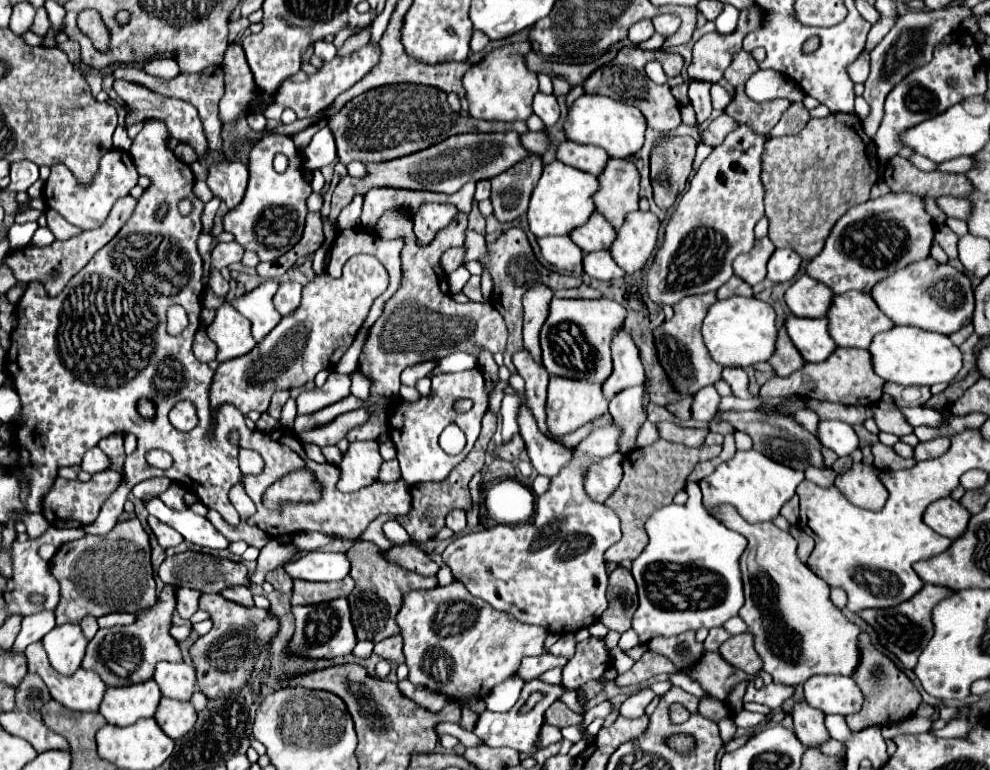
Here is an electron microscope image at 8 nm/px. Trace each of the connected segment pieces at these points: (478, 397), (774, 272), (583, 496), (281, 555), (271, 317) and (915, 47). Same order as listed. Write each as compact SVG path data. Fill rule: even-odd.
M470 369L462 373L440 373L432 377L432 391L428 397L420 397L418 401L398 401L392 409L394 421L390 421L390 439L394 441L398 449L398 461L402 479L410 485L422 483L422 481L442 481L450 475L450 471L472 451L478 433L480 433L480 421L482 415L488 409L488 399L484 393L484 377L480 369ZM470 399L474 405L466 413L458 413L454 409L456 401ZM450 423L458 425L466 435L466 447L458 455L448 455L440 449L438 437Z
M776 249L768 261L768 279L772 283L790 281L800 269L800 255L792 249Z
M612 419L608 425L596 427L584 441L574 447L572 461L556 475L550 477L550 487L546 493L536 497L536 513L524 525L494 525L476 533L456 535L442 553L442 561L452 569L456 581L460 581L472 595L484 599L494 609L510 613L514 619L530 625L540 625L548 633L564 635L576 633L600 619L608 601L608 573L604 551L614 545L620 535L620 521L612 509L592 501L584 491L584 477L590 465L612 455L620 447L622 429Z
M274 539L262 549L262 563L258 563L256 573L250 577L252 583L264 583L264 577L268 571L288 563L296 555L296 547L292 543L276 543Z
M264 281L250 293L244 293L232 301L232 307L252 323L252 335L260 341L280 321L280 313L274 309L272 297L278 289L278 281Z
M952 5L940 11L910 11L896 19L890 33L870 51L872 69L870 69L870 77L864 83L866 85L864 99L870 105L870 117L864 121L864 131L868 133L868 137L874 137L880 127L880 119L884 115L884 99L890 93L890 89L898 85L910 71L926 65L932 59L934 45L940 43L948 33L958 29L958 25L970 15L972 15L970 9Z

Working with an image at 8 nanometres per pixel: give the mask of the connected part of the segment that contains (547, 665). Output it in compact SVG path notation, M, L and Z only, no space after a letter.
M542 653L538 657L524 657L524 661L520 663L520 669L518 669L518 675L526 681L532 681L536 679L540 673L548 671L548 669L554 669L554 667L564 667L568 659L564 657L556 657L552 653Z

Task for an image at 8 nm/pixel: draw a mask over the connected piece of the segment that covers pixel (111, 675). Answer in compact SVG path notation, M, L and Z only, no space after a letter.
M166 585L164 591L158 595L156 605L152 609L144 609L144 613L136 613L136 621L132 625L98 629L98 633L86 647L82 667L96 671L106 685L120 687L152 679L158 661L176 661L176 663L182 661L180 647L176 639L170 635L174 609L176 609L174 587Z

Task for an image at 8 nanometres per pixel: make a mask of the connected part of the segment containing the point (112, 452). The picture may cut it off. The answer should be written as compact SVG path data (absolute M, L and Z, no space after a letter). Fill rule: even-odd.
M108 435L108 437L104 437L104 439L98 443L98 447L100 447L110 459L114 459L114 457L118 457L118 455L124 455L124 447L122 447L122 437L120 437L120 435Z

